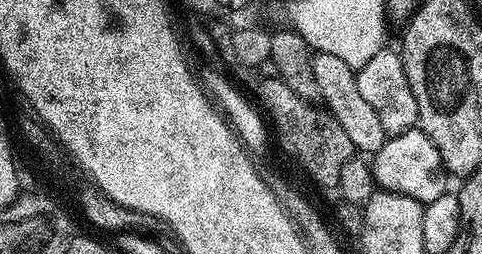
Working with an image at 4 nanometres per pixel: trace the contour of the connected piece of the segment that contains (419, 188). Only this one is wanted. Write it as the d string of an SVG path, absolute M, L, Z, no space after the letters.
M417 127L387 136L380 151L373 154L372 168L374 183L379 190L408 195L421 201L423 206L432 203L432 199L440 199L440 195L448 192L448 174L446 165L440 159L440 151L436 151L436 143L432 143L432 139L425 137Z

